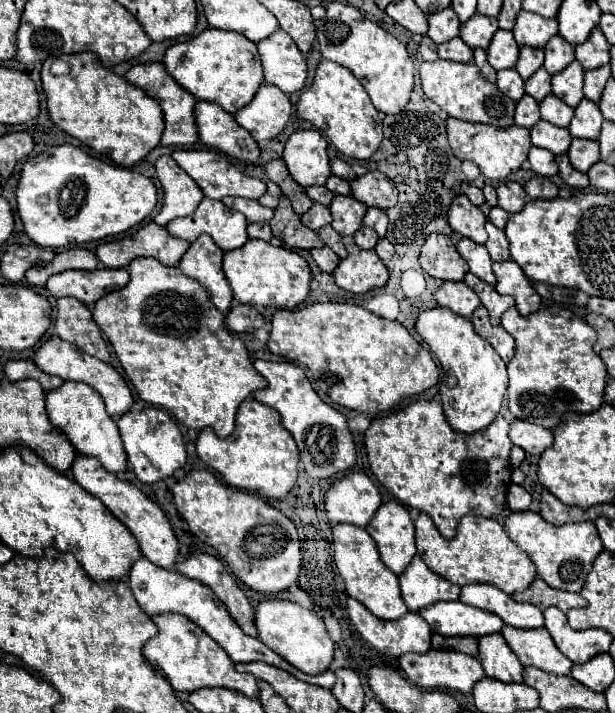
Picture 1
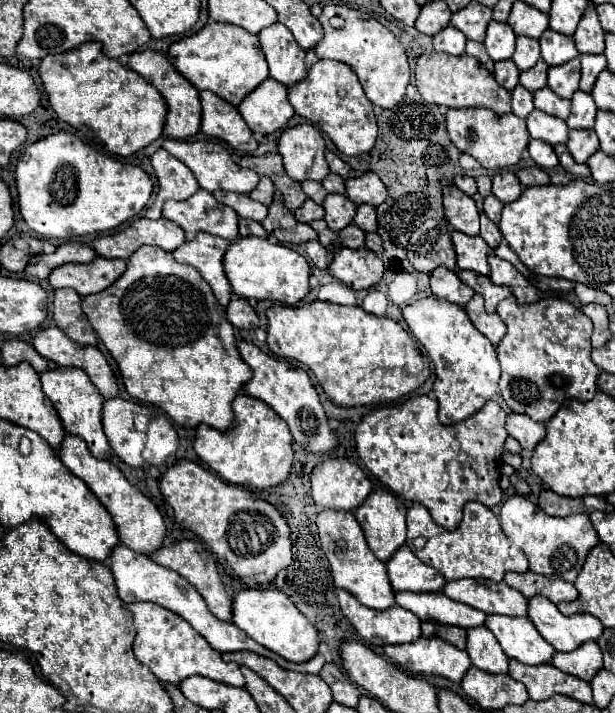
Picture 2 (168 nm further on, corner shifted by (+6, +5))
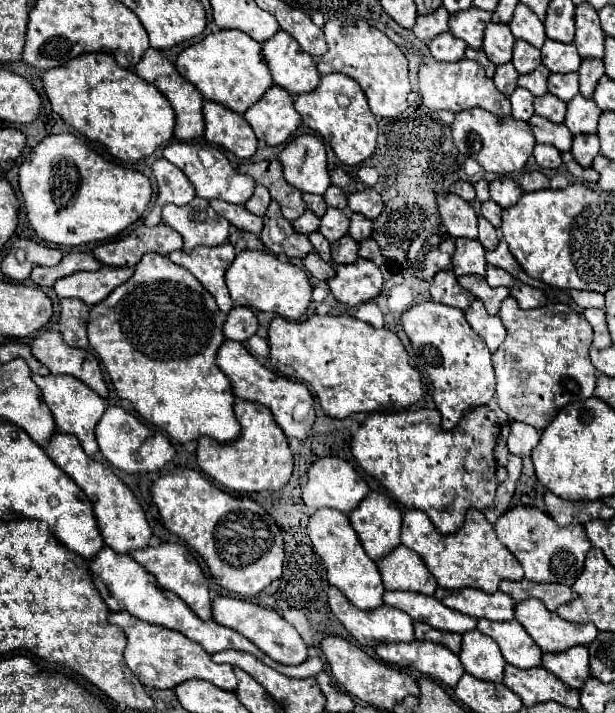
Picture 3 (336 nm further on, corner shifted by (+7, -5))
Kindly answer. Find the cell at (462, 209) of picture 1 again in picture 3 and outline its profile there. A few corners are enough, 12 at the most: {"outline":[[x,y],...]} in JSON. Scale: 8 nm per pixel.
{"outline":[[438,194],[438,210],[452,238],[478,238],[472,206]]}

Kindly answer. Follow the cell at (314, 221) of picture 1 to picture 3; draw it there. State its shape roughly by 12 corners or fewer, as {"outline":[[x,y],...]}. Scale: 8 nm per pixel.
{"outline":[[306,210],[294,222],[294,230],[302,234],[316,232],[320,218]]}

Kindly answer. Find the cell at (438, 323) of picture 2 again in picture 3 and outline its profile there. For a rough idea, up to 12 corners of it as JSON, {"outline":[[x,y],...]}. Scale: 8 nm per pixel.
{"outline":[[462,310],[402,314],[444,430],[496,396],[490,350]]}

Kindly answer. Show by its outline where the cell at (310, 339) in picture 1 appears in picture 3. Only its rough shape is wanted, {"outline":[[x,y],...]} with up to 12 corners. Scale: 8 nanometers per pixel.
{"outline":[[276,316],[270,364],[324,412],[420,400],[400,338],[354,316]]}

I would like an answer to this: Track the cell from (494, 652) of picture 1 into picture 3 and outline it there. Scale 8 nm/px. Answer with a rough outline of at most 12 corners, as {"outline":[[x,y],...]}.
{"outline":[[462,636],[460,660],[478,680],[502,682],[506,662],[492,638]]}

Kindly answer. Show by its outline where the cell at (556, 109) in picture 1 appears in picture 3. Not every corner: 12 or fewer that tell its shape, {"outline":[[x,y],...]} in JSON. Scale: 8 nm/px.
{"outline":[[554,94],[534,100],[534,110],[556,124],[566,118],[566,104]]}

